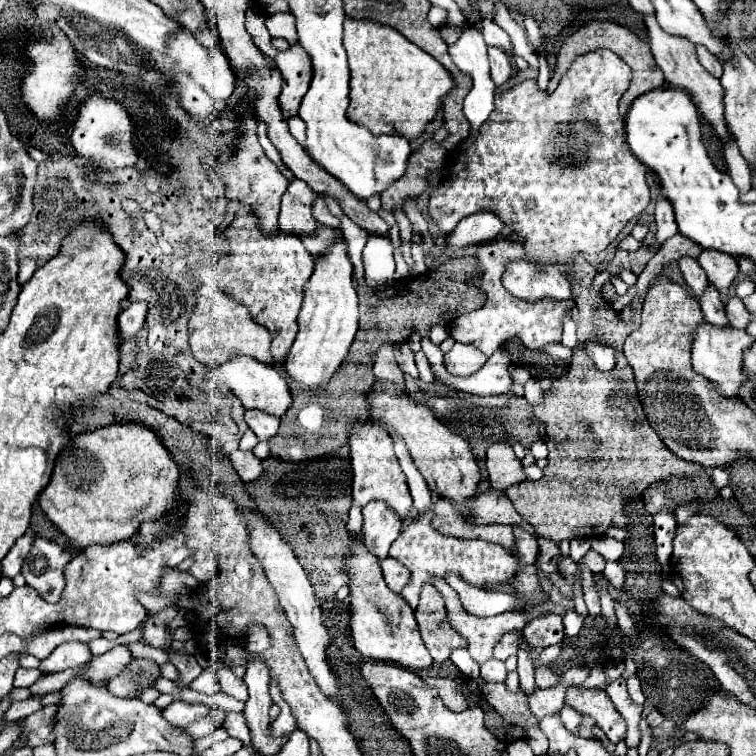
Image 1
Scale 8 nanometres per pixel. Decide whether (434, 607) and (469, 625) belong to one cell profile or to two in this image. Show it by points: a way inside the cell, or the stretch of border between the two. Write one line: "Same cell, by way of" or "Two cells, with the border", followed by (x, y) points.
Two cells, with the border (432, 585), (443, 596), (447, 610), (447, 619), (451, 627), (458, 634), (461, 634), (462, 638), (467, 640), (467, 649)

